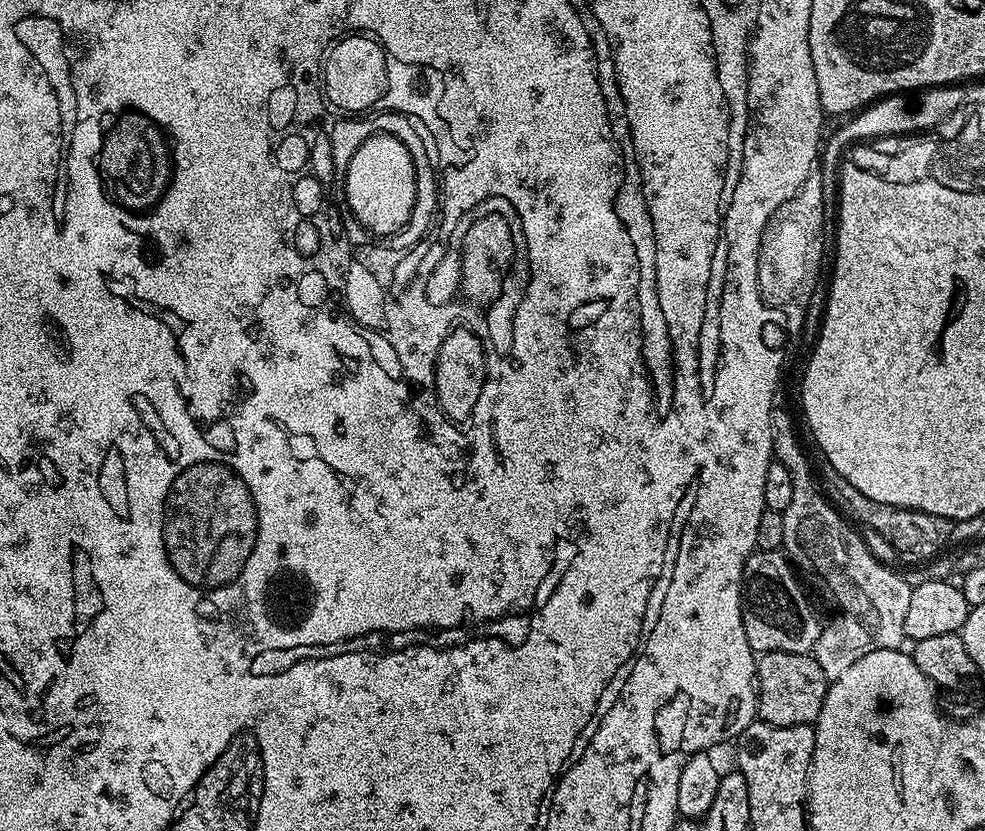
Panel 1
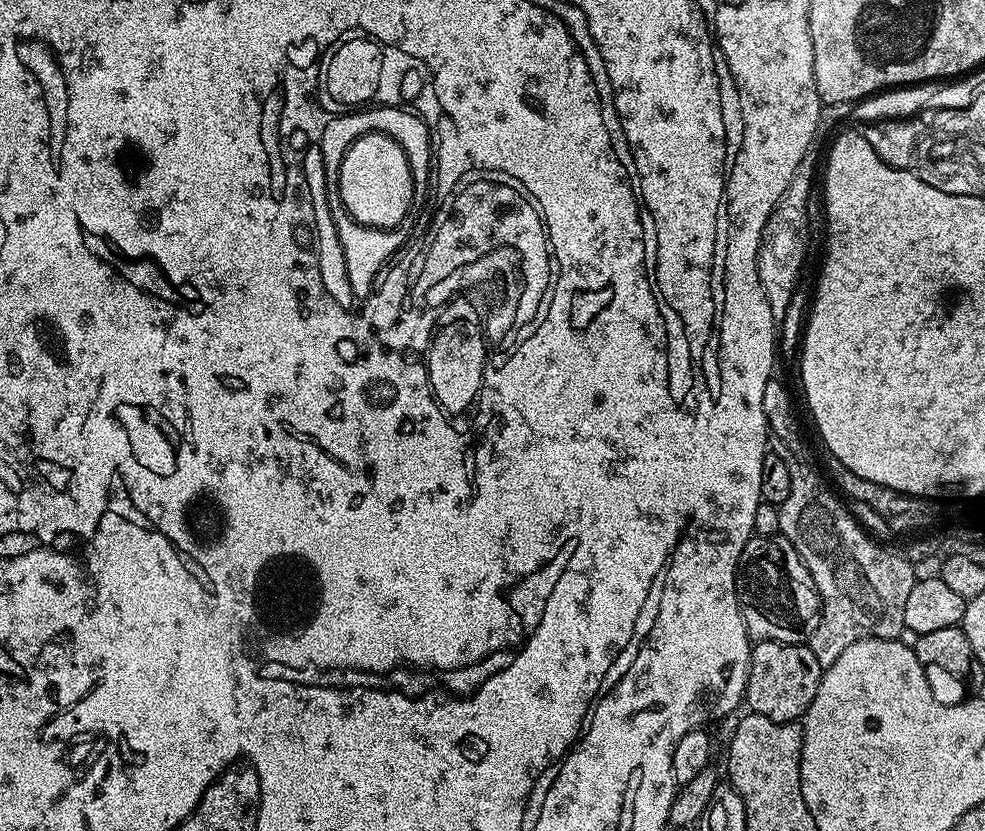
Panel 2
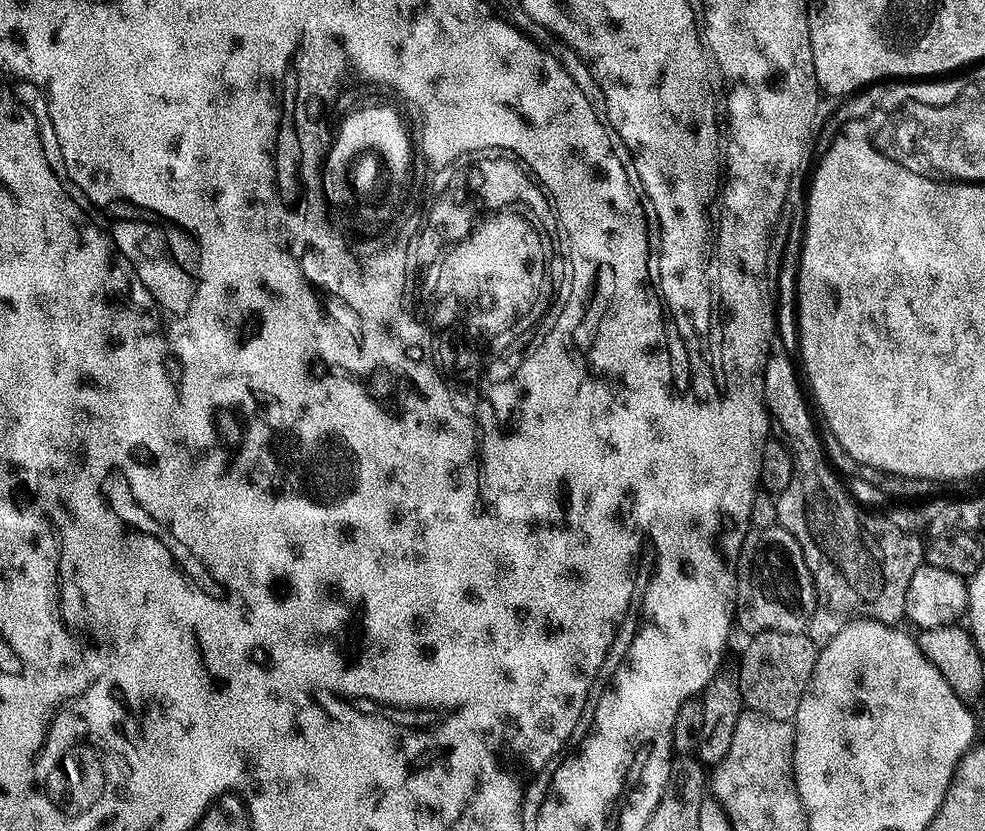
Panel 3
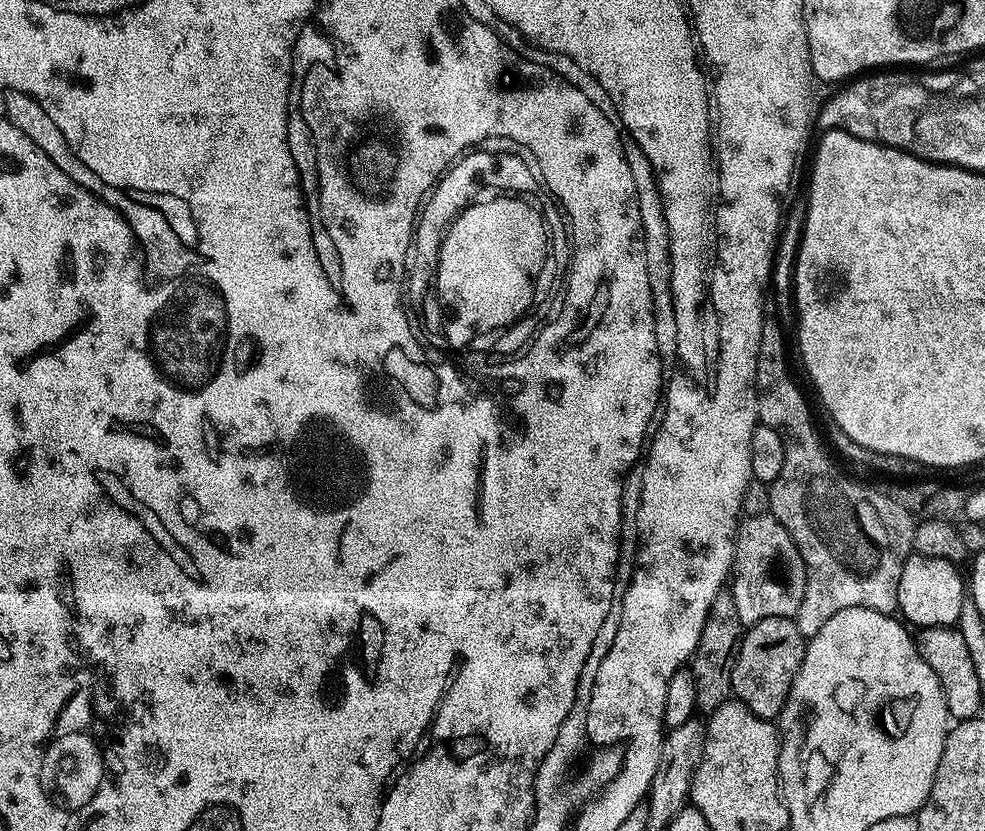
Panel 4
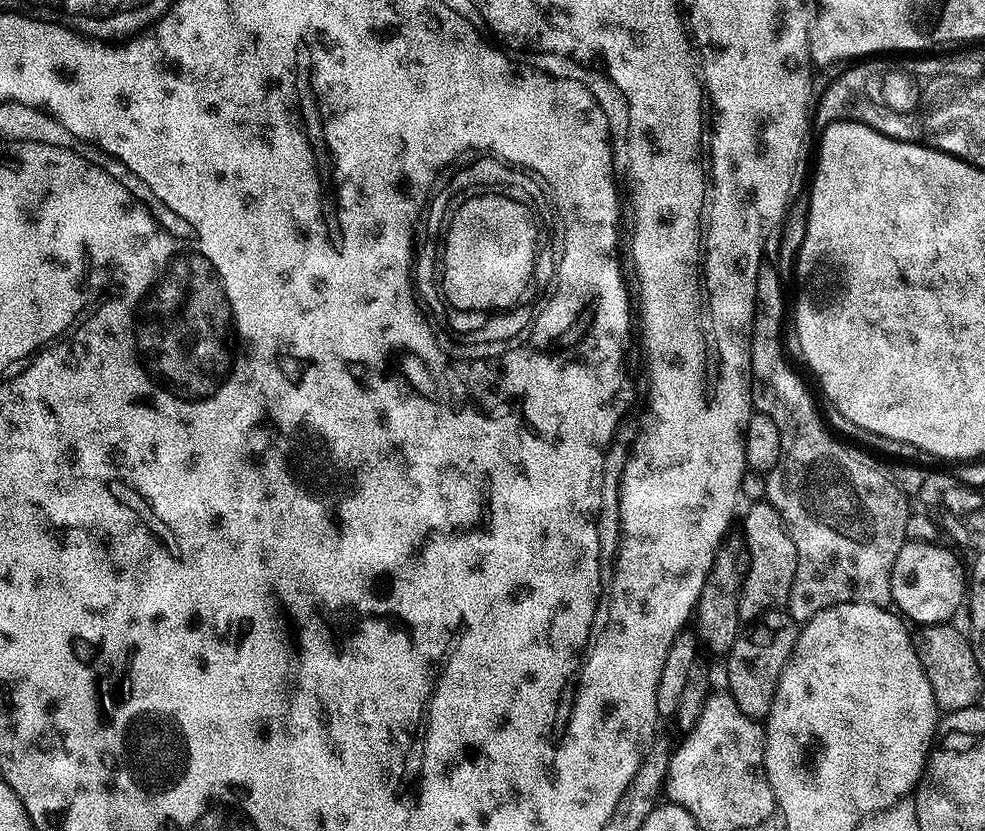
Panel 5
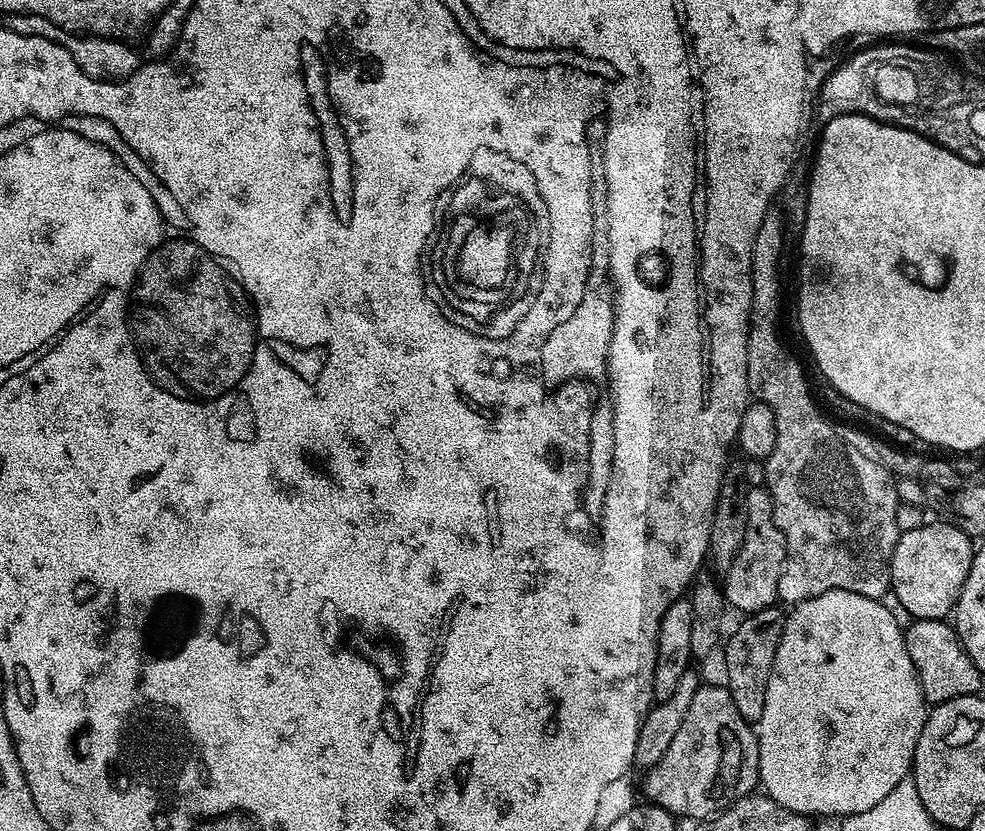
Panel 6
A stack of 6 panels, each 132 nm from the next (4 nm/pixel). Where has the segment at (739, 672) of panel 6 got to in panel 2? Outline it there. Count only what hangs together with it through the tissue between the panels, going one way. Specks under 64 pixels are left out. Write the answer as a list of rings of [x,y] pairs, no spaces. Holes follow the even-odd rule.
[[[757,640],[752,644],[748,681],[744,691],[747,707],[752,707],[749,709],[755,715],[770,718],[779,724],[791,724],[799,721],[810,706],[810,702],[814,702],[814,694],[818,694],[821,675],[821,657],[816,656],[812,647],[807,643],[787,644],[786,642],[774,642],[773,640]]]

